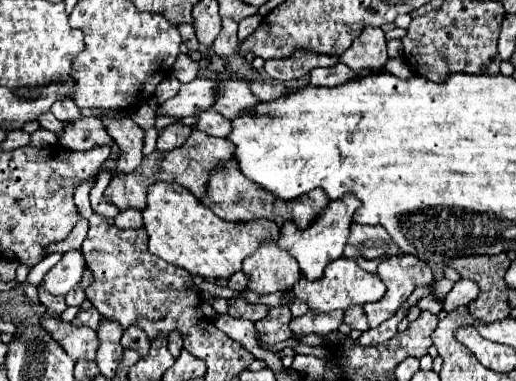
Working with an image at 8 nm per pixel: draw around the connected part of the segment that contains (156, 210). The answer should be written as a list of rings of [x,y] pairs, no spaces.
[[[154,183],[148,191],[148,207],[142,215],[144,229],[150,237],[150,251],[166,263],[204,279],[228,279],[242,269],[242,261],[262,243],[274,243],[280,239],[280,227],[268,219],[244,225],[222,221],[190,191],[178,187],[178,183]]]

